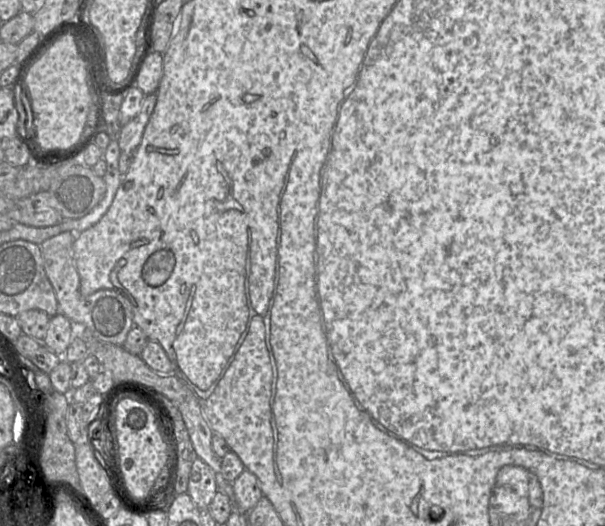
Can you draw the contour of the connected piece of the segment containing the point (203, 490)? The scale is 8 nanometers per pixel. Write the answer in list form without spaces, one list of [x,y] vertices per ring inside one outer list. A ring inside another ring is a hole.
[[[197,457],[190,470],[188,495],[199,509],[207,509],[217,491],[218,486],[213,470]]]

